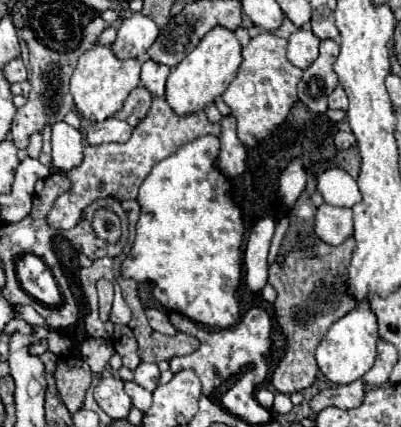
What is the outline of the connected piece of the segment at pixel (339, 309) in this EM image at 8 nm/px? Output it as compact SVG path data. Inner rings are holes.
M317 237L309 241L315 245L313 251L289 253L285 257L283 267L279 267L277 263L269 267L269 279L267 279L277 291L277 299L273 303L275 319L287 337L287 353L275 367L271 375L271 383L279 393L285 395L313 385L319 371L313 353L319 341L323 339L331 323L335 323L347 311L357 307L355 299L351 299L345 291L345 277L347 277L347 267L351 263L351 249L355 241L349 239L345 245L337 245L337 247L331 247L319 241ZM329 277L333 277L333 281L329 281Z

